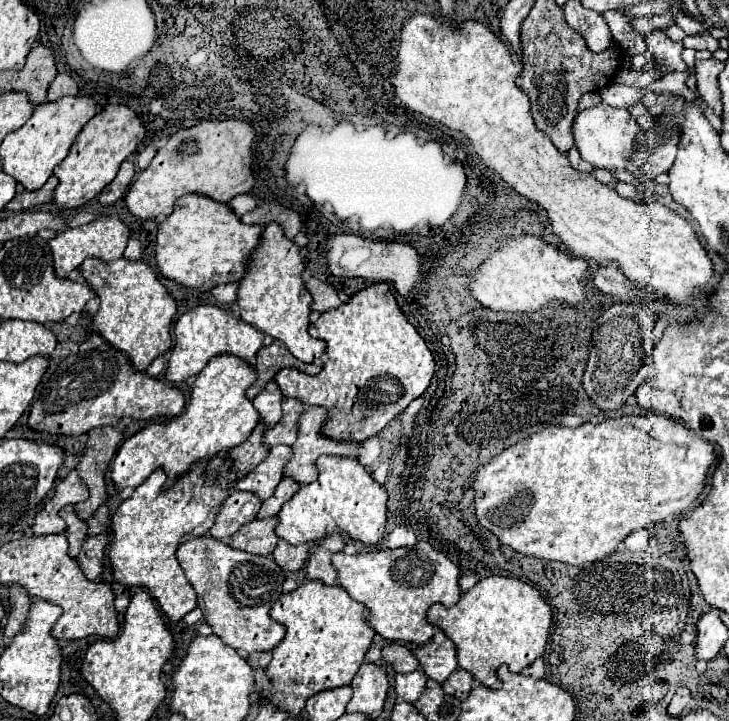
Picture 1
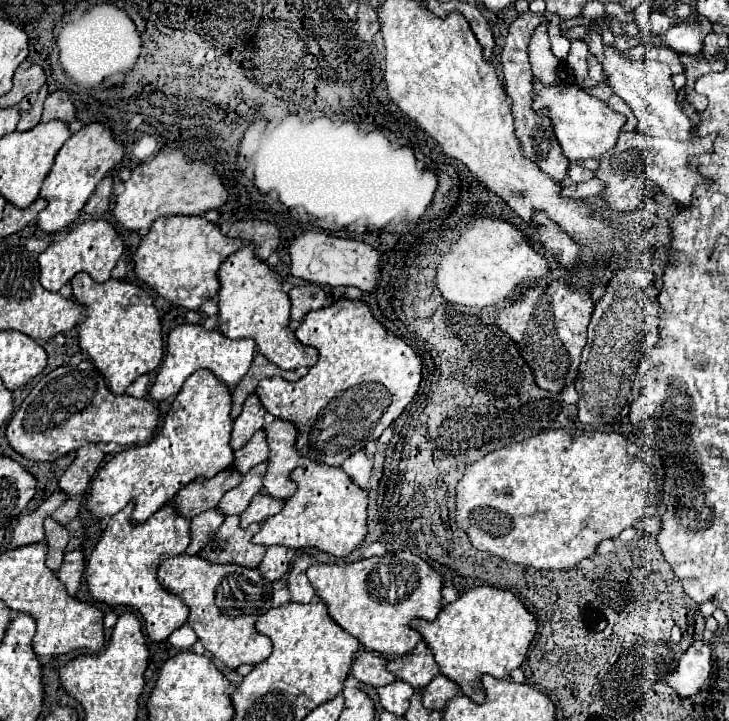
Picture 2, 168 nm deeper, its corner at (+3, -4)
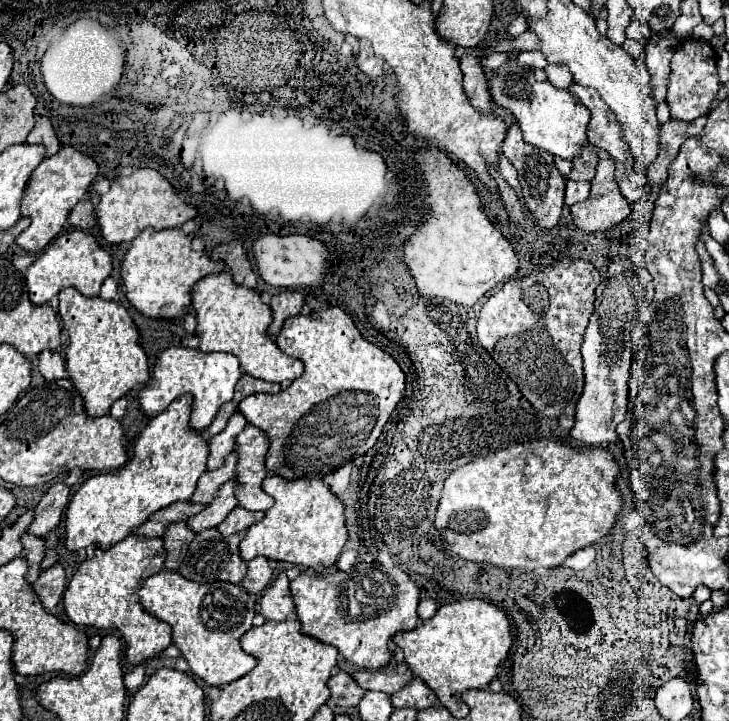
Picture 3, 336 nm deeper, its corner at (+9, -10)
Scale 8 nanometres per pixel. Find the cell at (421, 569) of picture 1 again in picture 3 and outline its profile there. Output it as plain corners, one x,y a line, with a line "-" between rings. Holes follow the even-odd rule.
360,556
360,562
354,564
348,572
336,572
324,578
308,580
308,574
302,572
296,580
290,582
290,594
296,606
296,618
302,626
302,634
316,638
322,644
338,648
338,652
360,668
382,668
390,660
390,638
400,630
414,630
418,624
418,586
410,580
408,570
394,568
394,562
386,560
366,560

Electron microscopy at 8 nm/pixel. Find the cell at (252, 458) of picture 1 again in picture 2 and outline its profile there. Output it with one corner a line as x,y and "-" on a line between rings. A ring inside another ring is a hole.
228,466
228,468
220,470
212,478
198,478
198,480
190,482
186,488
182,488
176,494
174,506
184,516
192,518
192,516
196,516
200,512
216,508
220,498
222,498
222,494
226,490
238,486
240,480
242,480
242,474
238,470
234,470
232,466

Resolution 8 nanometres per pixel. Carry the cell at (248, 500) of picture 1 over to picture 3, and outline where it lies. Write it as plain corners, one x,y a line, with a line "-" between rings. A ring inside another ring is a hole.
174,522
172,526
168,526
168,530
162,536
166,548
166,560
164,560
166,570
178,570
180,552
194,540
194,536
196,534
186,526
186,522

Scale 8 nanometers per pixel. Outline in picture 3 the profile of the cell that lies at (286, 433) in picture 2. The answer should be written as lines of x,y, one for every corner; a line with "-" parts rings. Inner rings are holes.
246,426
238,436
236,436
236,448
234,452
238,454
238,464
236,464
236,482
238,486
234,488
238,506
246,510
262,510
266,512
274,500
264,494
262,490
262,480
268,476
264,468
264,456
268,450
268,438
264,432
260,432
254,426

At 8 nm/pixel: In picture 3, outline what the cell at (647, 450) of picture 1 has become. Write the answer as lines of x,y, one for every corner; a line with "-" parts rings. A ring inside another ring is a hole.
540,438
534,442
526,442
526,444
516,444
512,448
504,448
504,450
496,450
486,454
484,458
476,458
468,464
464,464
462,468
454,470
442,488
442,498
436,510
436,518
434,518
434,526
442,532
444,536
444,546
448,550
452,550
454,554
458,554
464,560
470,562
488,562
500,568
526,568
526,570
536,570
536,568
556,568
560,566
570,554
574,554
576,550
590,546
594,542
598,542
600,538
604,538
610,528
616,524
620,512
622,512
622,494
616,490
616,476
618,476
618,464
614,462
612,454
604,448
572,448
568,444
558,442
556,438

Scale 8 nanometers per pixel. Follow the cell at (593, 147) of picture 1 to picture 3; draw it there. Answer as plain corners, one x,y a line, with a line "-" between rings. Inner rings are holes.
518,52
508,54
508,62
504,62
500,68
492,72
492,78
488,80
488,92
494,104
508,110
514,120
518,122
524,142
532,144
536,148
542,148
554,156
572,160
580,154
586,140
586,128
588,128
588,110
580,104
580,100
568,92
558,90
550,82
538,82
534,80
534,74
528,66
520,66
516,62

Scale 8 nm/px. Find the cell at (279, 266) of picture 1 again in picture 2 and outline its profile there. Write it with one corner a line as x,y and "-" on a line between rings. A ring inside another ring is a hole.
244,244
238,252
226,258
218,272
220,278
220,326
218,330
232,338
256,340
260,352
284,370
296,370
300,366
312,368
318,362
318,350
302,346
290,328
290,296
282,290
282,282
272,266
254,256
254,244

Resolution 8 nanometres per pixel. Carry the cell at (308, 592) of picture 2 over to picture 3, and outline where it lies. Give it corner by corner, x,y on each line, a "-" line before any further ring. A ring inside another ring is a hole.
278,574
278,578
272,582
270,588
266,588
266,594
260,600
260,612
266,620
282,622
294,618
294,604
288,588
286,574

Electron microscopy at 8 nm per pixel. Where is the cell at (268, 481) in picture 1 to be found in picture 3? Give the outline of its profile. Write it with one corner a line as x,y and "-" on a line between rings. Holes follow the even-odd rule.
234,480
226,482
224,486
220,486
220,490
216,492
216,498
196,516
192,516
186,524
188,528
192,528
192,532
202,532
206,528
214,528
222,522
222,518
232,512
232,508
236,508
236,496
232,494
232,488
236,486

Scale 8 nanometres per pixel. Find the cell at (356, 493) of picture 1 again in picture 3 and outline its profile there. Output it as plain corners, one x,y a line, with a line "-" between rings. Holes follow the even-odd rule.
268,476
262,482
262,490
274,498
274,506
260,522
246,530
240,542
240,558
248,562
256,556
264,556
268,560
306,566
316,572
332,566
348,540
342,500
334,496
322,480
304,478
286,482
280,476

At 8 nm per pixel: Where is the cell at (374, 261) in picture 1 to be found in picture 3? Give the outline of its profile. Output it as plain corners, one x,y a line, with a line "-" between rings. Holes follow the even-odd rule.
262,234
254,240
252,244
252,254
256,262
256,270
260,278
278,288
304,288
312,284
324,282
324,274
328,270
326,258
328,258
328,248
302,234
290,234
290,236
276,236
276,234

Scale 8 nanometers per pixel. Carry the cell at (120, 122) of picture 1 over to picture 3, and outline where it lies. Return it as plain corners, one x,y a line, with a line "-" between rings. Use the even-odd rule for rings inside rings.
64,146
54,156
44,158
40,162
40,166
32,172
32,176
26,184
26,190
24,190
20,212
22,212
22,216
30,218
30,226
16,238
16,244
26,252
34,252
34,254
42,252
58,236
70,210
88,192
96,174
98,174
96,162
92,158
76,152
72,146

